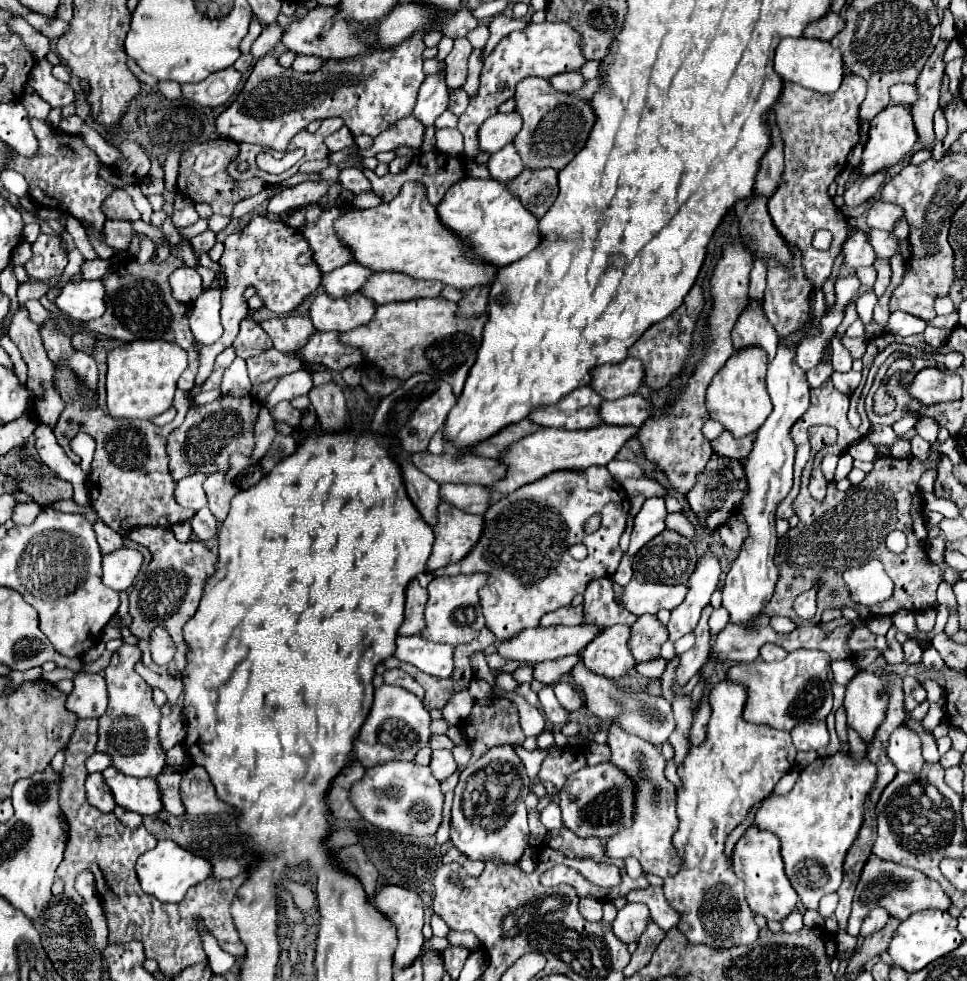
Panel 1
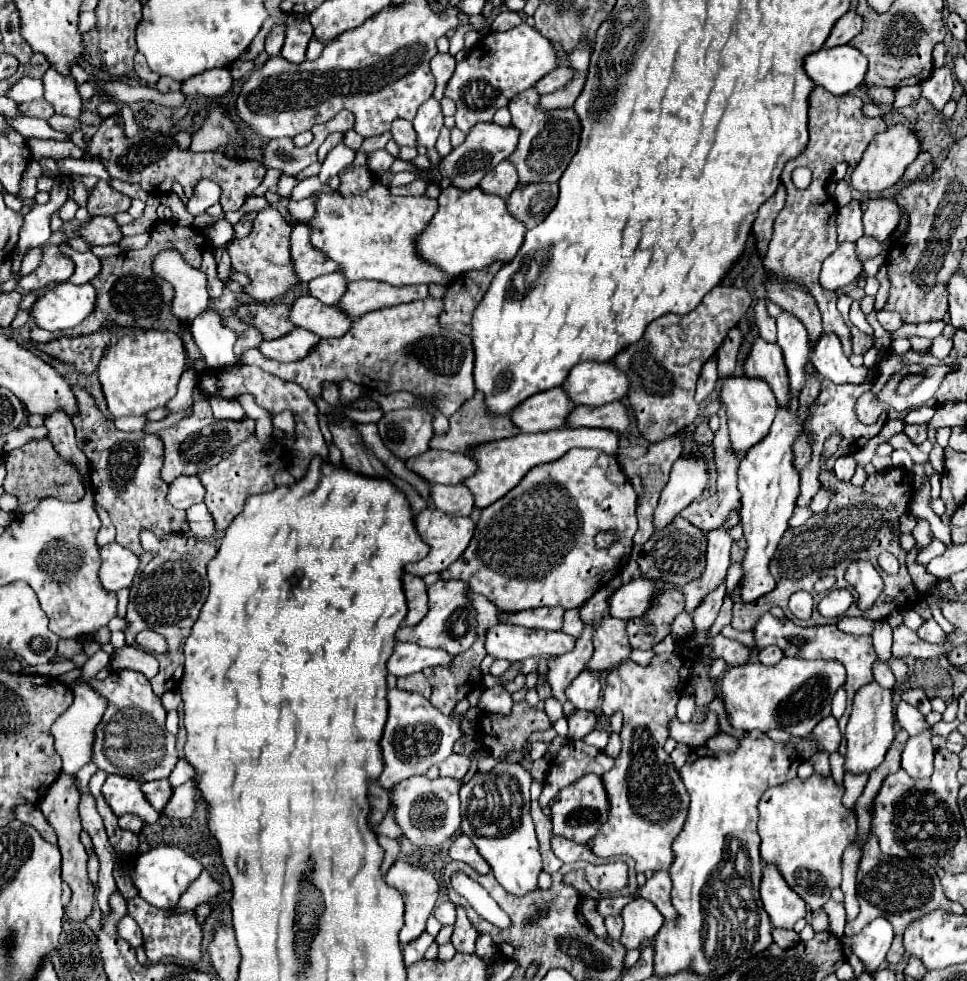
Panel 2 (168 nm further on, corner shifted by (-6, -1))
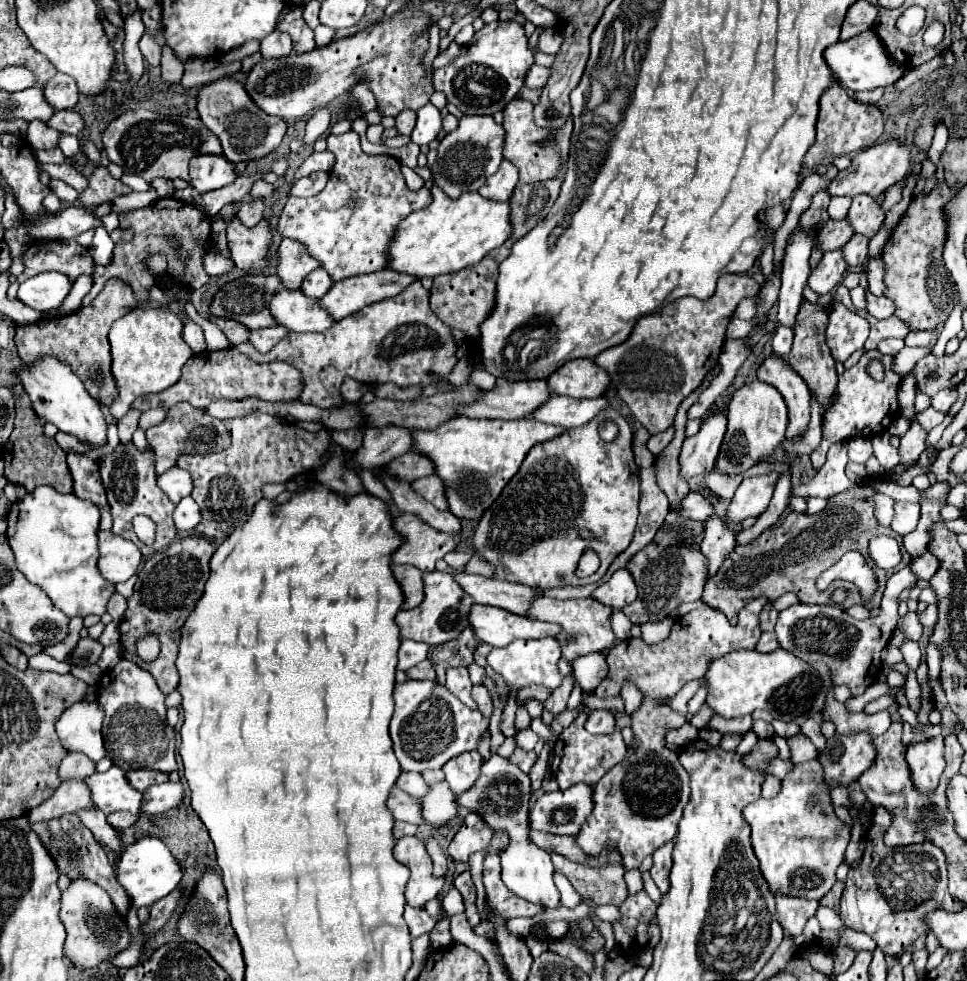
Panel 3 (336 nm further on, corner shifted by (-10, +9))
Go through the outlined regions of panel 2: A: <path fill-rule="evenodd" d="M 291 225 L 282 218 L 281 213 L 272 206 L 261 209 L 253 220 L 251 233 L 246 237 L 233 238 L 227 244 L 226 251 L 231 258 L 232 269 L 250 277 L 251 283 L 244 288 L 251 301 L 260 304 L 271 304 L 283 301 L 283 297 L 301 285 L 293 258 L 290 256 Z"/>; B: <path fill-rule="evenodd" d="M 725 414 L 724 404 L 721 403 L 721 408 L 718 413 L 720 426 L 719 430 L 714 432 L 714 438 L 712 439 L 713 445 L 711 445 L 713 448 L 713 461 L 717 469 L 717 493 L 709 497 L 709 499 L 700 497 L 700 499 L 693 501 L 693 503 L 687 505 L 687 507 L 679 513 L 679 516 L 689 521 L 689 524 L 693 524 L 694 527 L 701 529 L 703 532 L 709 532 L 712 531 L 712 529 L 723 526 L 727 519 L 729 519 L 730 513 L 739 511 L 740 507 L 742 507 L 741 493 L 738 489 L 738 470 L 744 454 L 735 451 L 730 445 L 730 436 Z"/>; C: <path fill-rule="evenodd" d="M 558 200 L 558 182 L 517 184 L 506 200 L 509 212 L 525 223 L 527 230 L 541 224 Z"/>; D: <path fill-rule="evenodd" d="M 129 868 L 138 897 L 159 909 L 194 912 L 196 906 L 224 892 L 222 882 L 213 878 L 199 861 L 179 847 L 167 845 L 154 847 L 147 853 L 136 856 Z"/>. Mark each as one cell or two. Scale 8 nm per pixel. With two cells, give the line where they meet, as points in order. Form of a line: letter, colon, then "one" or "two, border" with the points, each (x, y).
A: one
B: one
C: one
D: two, border (204, 870), (180, 895), (174, 909)

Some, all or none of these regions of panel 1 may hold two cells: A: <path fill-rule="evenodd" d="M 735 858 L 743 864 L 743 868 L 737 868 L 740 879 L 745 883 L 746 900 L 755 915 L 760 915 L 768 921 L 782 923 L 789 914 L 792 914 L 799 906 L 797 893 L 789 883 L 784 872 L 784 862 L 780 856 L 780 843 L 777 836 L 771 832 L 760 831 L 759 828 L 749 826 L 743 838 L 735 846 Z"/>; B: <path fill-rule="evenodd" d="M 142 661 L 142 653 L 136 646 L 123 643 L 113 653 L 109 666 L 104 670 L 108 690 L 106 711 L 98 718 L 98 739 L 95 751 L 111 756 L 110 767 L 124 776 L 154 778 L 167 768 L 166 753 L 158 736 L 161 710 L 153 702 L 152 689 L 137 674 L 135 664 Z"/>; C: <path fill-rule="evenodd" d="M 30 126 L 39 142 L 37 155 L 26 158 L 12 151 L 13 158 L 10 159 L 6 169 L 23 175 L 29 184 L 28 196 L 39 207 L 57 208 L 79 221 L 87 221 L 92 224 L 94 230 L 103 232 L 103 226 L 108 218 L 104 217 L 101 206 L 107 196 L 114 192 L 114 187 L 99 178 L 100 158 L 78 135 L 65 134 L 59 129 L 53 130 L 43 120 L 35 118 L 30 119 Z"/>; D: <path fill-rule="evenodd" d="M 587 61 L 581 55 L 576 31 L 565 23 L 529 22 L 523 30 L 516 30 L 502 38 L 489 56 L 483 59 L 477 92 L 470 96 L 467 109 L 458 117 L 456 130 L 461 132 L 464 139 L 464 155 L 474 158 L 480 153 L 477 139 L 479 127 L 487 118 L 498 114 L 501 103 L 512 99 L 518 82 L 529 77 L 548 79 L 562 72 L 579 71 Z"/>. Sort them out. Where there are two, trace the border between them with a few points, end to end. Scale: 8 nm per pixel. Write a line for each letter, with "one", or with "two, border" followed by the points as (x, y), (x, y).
A: one
B: one
C: one
D: one

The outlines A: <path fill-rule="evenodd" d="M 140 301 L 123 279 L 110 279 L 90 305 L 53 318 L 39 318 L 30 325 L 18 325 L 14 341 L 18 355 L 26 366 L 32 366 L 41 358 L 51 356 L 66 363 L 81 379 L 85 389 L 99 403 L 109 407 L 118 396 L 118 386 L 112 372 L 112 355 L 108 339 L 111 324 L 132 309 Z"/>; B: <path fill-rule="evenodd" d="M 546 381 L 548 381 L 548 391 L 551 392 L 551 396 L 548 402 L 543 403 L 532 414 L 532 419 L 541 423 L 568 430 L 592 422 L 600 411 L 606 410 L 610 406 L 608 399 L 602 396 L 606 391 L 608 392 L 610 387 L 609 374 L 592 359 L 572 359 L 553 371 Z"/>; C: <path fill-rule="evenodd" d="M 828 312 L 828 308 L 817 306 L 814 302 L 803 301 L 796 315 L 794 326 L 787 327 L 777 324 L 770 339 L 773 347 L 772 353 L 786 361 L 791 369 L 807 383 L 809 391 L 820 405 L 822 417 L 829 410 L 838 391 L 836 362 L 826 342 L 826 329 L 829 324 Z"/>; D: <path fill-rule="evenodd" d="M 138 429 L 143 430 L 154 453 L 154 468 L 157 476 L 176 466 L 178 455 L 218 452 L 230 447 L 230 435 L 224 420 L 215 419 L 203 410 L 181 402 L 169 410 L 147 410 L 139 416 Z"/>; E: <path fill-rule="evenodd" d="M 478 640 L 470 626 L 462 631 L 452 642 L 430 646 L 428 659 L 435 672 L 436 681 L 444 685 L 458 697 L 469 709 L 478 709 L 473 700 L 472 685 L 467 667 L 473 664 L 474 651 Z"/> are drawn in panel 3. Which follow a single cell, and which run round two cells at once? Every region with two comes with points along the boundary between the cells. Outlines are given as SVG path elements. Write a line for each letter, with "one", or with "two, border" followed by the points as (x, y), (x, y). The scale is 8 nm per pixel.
A: one
B: two, border (551, 395), (566, 395), (574, 398), (601, 396)
C: two, border (792, 327), (791, 347), (785, 360)
D: two, border (167, 410), (160, 422), (144, 431)
E: two, border (466, 668), (461, 665), (451, 667), (445, 673), (444, 683)

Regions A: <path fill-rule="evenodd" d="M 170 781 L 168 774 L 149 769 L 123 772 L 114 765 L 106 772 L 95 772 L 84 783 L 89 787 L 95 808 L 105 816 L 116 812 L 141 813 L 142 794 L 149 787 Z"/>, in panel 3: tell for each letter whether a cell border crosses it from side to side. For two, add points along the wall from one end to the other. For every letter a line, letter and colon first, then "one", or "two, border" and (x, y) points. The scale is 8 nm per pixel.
A: two, border (125, 772), (124, 774), (128, 782), (142, 793)

